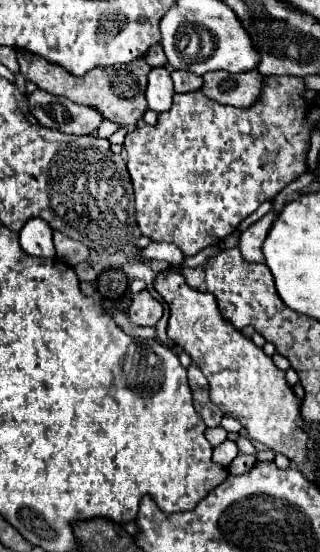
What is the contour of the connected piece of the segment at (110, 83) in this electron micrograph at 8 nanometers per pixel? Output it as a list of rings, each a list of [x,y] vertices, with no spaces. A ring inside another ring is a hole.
[[[18,51],[18,63],[20,63],[20,73],[38,85],[38,89],[44,89],[52,95],[62,95],[74,103],[94,107],[100,111],[100,115],[108,121],[114,121],[118,127],[134,129],[138,119],[144,115],[148,109],[144,91],[146,91],[146,75],[150,71],[150,65],[140,57],[132,63],[116,67],[98,67],[88,71],[84,77],[74,77],[68,71],[64,71],[60,65],[52,65],[42,57],[36,57],[28,51]],[[140,67],[142,67],[142,81],[140,81]]]

